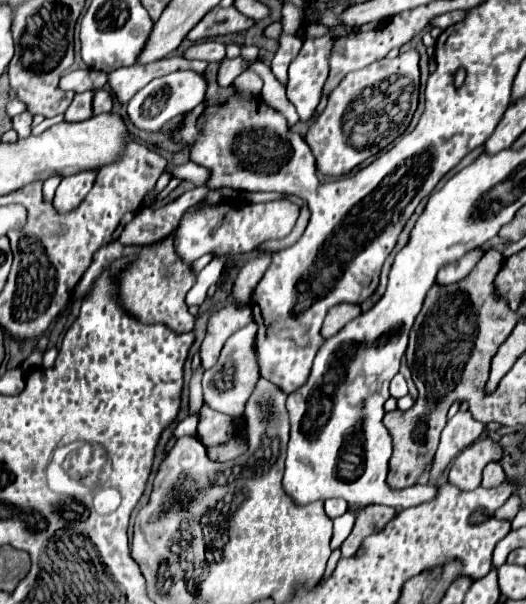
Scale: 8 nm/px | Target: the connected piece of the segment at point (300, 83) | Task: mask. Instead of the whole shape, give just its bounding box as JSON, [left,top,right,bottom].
[287,38,331,122]

